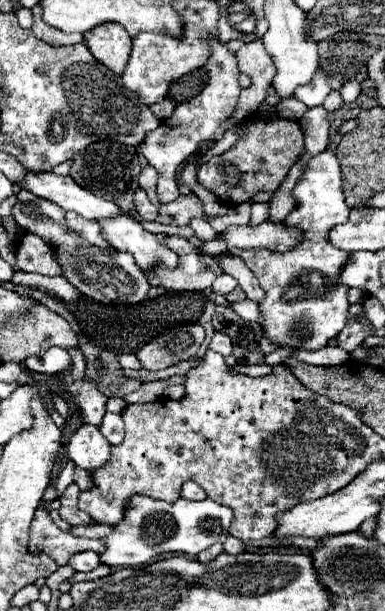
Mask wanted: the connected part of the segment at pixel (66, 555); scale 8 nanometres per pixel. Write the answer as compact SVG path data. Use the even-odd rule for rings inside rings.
M44 502L36 510L34 528L30 532L30 548L34 548L34 552L46 552L48 556L54 556L56 564L60 566L66 564L74 552L92 550L96 554L102 554L106 550L102 540L80 538L80 536L60 530L48 516Z

